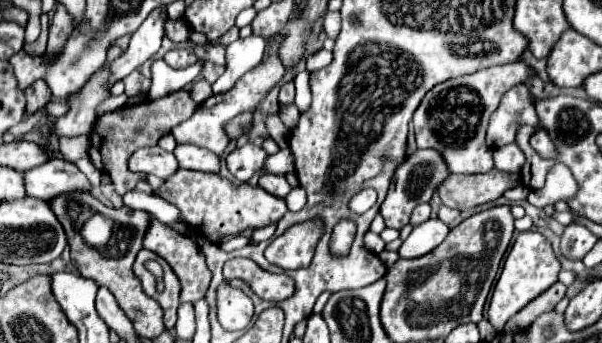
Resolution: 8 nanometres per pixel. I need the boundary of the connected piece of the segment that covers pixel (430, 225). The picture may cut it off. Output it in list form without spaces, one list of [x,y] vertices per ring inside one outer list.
[[[427,219],[425,223],[417,225],[411,235],[403,241],[403,245],[399,247],[399,255],[405,259],[411,257],[421,257],[429,251],[433,251],[449,233],[449,227],[439,221],[439,219]]]

